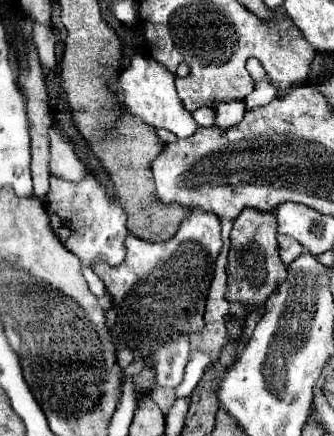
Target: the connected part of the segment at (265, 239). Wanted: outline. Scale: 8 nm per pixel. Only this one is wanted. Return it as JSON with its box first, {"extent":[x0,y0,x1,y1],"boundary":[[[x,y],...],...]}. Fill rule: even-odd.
{"extent":[227,209,287,311],"boundary":[[[243,209],[241,215],[233,221],[231,231],[231,251],[227,263],[229,287],[227,299],[239,301],[247,305],[251,311],[257,311],[267,301],[269,293],[275,291],[277,283],[281,283],[287,275],[287,267],[279,259],[277,251],[277,221],[275,213],[265,213],[259,209]]]}

